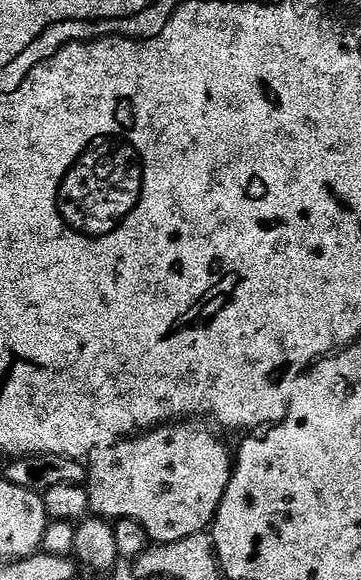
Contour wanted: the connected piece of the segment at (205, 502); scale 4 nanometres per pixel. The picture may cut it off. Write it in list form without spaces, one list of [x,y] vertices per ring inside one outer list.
[[[186,420],[181,424],[155,426],[141,436],[131,436],[97,451],[88,462],[91,511],[102,519],[135,521],[147,530],[154,544],[184,540],[184,536],[209,531],[230,483],[232,454],[202,422],[205,421]]]

